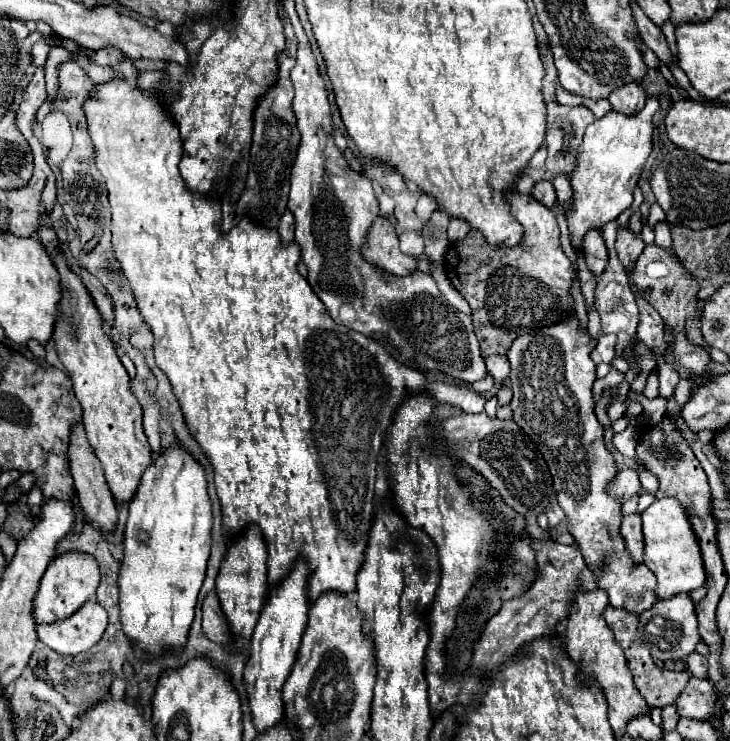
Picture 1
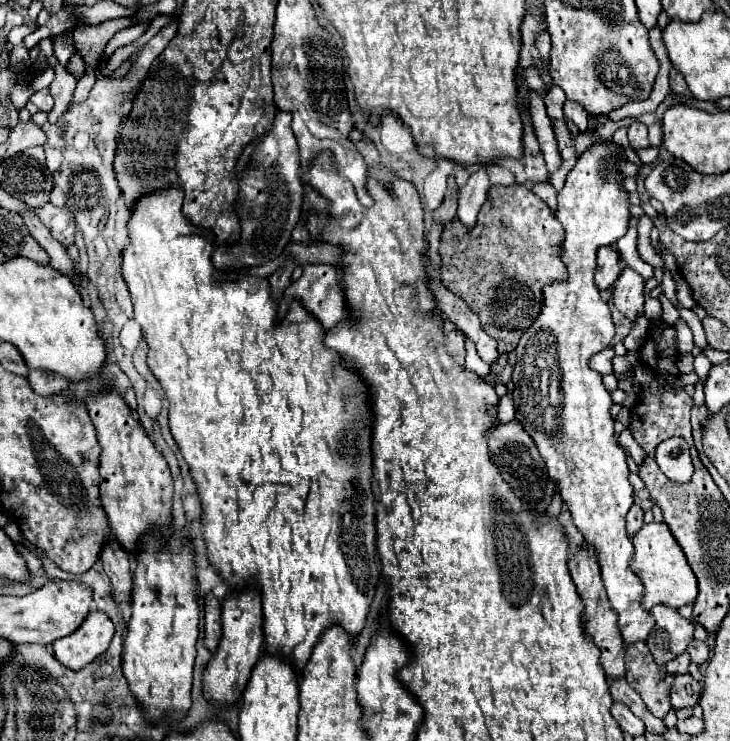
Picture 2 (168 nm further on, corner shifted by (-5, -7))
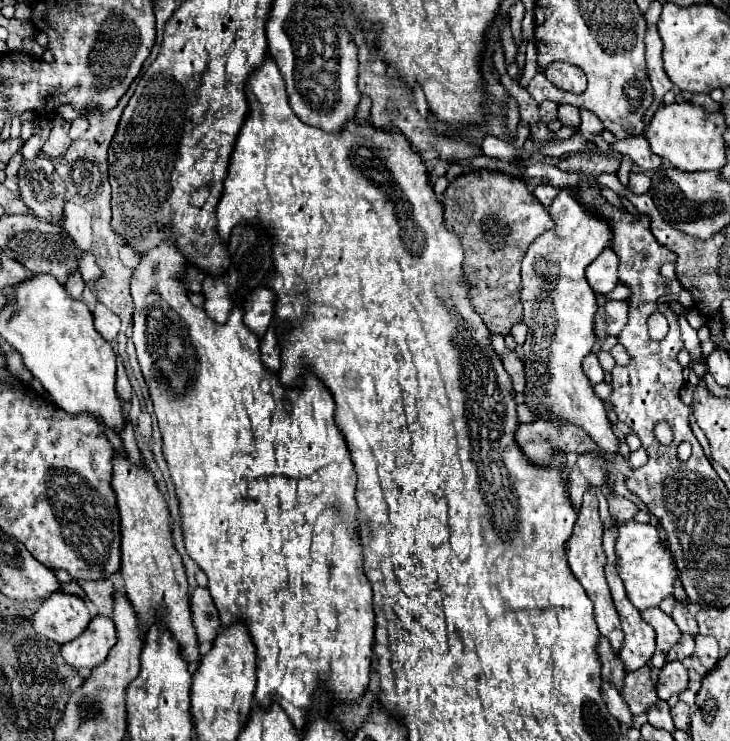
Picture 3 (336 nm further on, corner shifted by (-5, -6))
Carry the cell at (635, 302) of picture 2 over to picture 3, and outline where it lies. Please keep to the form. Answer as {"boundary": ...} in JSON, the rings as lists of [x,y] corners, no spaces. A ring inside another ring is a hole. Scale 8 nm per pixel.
{"boundary":[[[607,302],[605,304],[605,318],[607,318],[607,336],[619,336],[623,326],[627,324],[627,302]]]}

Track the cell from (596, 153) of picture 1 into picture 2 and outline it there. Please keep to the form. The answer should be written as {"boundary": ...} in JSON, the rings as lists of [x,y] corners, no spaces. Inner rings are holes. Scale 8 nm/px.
{"boundary":[[[601,141],[585,149],[577,165],[569,171],[565,187],[557,195],[557,219],[565,229],[563,241],[563,263],[567,265],[569,279],[565,283],[551,283],[543,289],[545,303],[539,319],[529,327],[529,331],[521,337],[517,345],[517,365],[513,369],[513,403],[515,403],[515,419],[529,431],[535,441],[539,455],[543,457],[549,477],[557,485],[557,493],[563,503],[569,507],[569,513],[583,533],[587,547],[597,555],[601,567],[601,579],[605,583],[611,607],[619,615],[619,629],[623,633],[625,643],[645,641],[649,631],[653,629],[653,615],[641,607],[641,595],[645,595],[645,587],[641,587],[641,579],[637,579],[631,569],[633,561],[633,543],[625,533],[625,517],[633,505],[633,489],[629,483],[629,469],[625,461],[625,451],[615,441],[613,417],[609,413],[613,399],[605,389],[601,375],[589,367],[589,357],[603,351],[611,345],[615,337],[615,327],[611,321],[609,305],[601,297],[593,275],[595,275],[595,251],[603,245],[615,243],[619,237],[627,233],[627,225],[631,219],[629,213],[629,193],[623,187],[625,175],[621,165],[625,163],[623,149],[613,141]]]}

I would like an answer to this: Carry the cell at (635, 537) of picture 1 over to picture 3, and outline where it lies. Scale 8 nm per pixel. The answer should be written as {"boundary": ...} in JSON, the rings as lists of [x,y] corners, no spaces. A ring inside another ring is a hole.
{"boundary":[[[607,494],[607,502],[609,502],[611,516],[617,518],[619,522],[633,520],[633,516],[637,514],[637,506],[631,500],[627,500],[627,498],[621,498],[617,494]]]}

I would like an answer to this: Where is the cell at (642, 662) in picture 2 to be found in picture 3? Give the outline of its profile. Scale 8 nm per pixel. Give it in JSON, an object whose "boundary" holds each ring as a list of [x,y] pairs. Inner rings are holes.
{"boundary":[[[649,666],[637,672],[627,672],[623,680],[623,688],[619,692],[621,696],[625,696],[625,704],[629,706],[631,714],[647,712],[649,706],[653,706],[659,700],[657,690],[649,678]]]}

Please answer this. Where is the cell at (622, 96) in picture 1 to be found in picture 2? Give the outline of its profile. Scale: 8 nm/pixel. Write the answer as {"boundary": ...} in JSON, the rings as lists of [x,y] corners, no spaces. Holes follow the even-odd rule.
{"boundary":[[[633,121],[627,129],[627,135],[629,135],[629,145],[637,151],[641,147],[649,147],[649,141],[647,141],[647,125],[641,123],[641,121]]]}

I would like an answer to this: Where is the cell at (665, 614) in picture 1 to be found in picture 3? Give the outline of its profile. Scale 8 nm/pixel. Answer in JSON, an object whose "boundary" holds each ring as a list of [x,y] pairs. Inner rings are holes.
{"boundary":[[[649,608],[649,610],[641,612],[641,618],[647,624],[651,624],[655,634],[657,634],[657,648],[655,648],[653,658],[651,658],[651,666],[663,668],[667,652],[681,638],[681,632],[677,630],[677,624],[673,622],[673,618],[669,614],[665,614],[661,608]]]}

